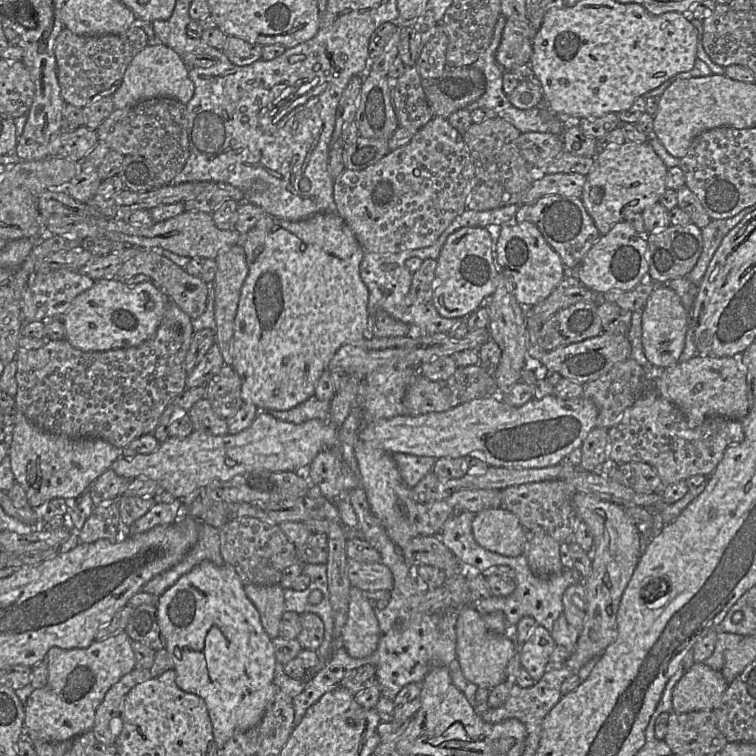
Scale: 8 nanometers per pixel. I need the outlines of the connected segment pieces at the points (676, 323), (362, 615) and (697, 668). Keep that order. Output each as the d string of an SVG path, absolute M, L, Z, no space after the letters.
M656 283L642 308L642 345L645 356L661 369L679 362L685 347L686 332L691 320L691 310L687 309L679 295L665 283Z
M351 586L348 616L341 631L341 645L349 656L360 659L370 656L377 649L379 639L379 623L374 610L369 601L363 598L362 590Z
M694 663L673 688L673 712L714 710L728 685L721 671L705 663Z

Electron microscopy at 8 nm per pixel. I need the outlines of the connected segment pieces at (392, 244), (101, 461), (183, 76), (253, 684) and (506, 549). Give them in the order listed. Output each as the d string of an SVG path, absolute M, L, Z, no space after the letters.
M434 117L412 140L388 152L376 164L360 171L345 169L334 179L336 212L367 252L399 253L433 245L451 222L467 209L474 185L474 166L461 135L448 119Z
M17 409L8 438L15 480L24 487L28 503L34 509L53 498L80 497L122 454L122 449L101 439L69 438L41 430Z
M156 43L148 44L136 54L124 74L120 87L112 97L115 109L123 109L155 97L173 98L186 105L193 97L194 91L194 83L182 57L170 47Z
M210 561L199 563L191 571L179 578L178 581L168 588L162 595L158 596L156 606L158 610L158 623L165 638L165 648L173 660L173 669L176 672L176 683L180 689L199 696L206 703L213 727L214 740L220 752L225 743L234 734L246 731L260 722L276 692L274 674L277 661L272 639L269 637L262 625L257 608L246 595L245 585L242 583L236 571L226 564L217 566Z
M503 508L477 513L472 522L472 532L480 546L508 557L522 554L529 540L529 534L519 518Z

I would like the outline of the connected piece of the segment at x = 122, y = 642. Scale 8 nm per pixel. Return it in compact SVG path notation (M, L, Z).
M122 631L86 648L52 647L45 655L48 679L43 688L34 689L25 704L25 730L34 731L46 741L74 740L92 730L96 710L107 691L135 668L132 639Z

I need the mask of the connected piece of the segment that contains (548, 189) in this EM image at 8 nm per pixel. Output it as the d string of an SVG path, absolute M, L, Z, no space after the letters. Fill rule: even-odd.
M579 173L545 174L532 182L521 205L531 204L548 195L581 198L585 182L586 176Z

